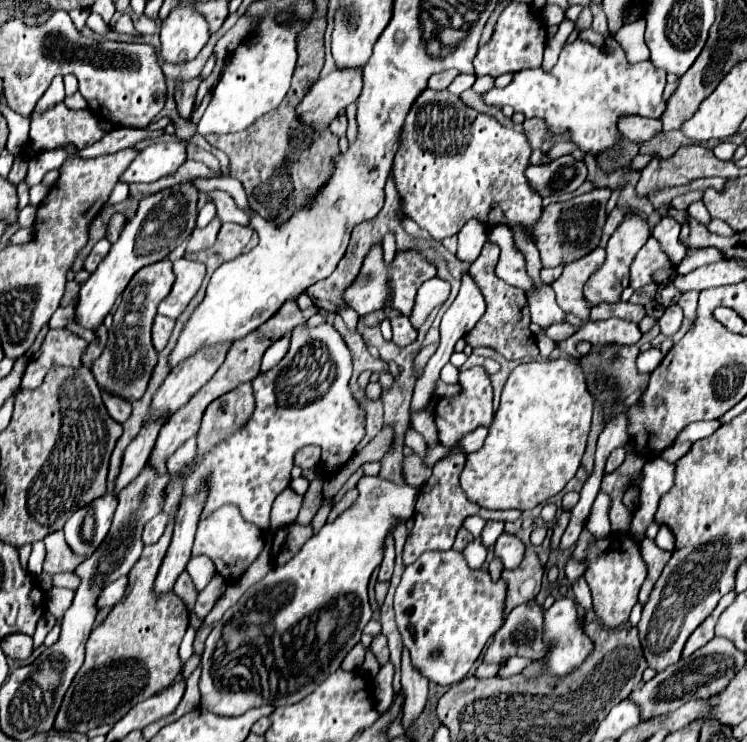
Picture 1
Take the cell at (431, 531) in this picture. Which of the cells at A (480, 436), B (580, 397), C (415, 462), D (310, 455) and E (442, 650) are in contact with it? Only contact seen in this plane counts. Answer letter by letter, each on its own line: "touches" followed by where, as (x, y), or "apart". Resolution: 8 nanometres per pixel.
A: touches (461, 449)
B: touches (477, 503)
C: touches (427, 479)
D: apart
E: touches (426, 551)

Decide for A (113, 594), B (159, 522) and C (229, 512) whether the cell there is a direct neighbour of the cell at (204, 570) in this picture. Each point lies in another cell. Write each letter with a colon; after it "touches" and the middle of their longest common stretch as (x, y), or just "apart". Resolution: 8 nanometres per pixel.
A: apart
B: apart
C: touches (211, 560)

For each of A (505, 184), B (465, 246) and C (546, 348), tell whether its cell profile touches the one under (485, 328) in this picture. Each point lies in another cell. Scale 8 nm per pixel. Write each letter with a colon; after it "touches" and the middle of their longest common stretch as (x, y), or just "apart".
A: touches (528, 308)
B: touches (480, 252)
C: touches (537, 346)

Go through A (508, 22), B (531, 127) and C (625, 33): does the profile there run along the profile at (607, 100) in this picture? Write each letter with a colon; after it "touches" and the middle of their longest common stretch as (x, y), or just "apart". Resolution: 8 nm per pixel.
A: touches (527, 68)
B: touches (543, 119)
C: touches (625, 54)

